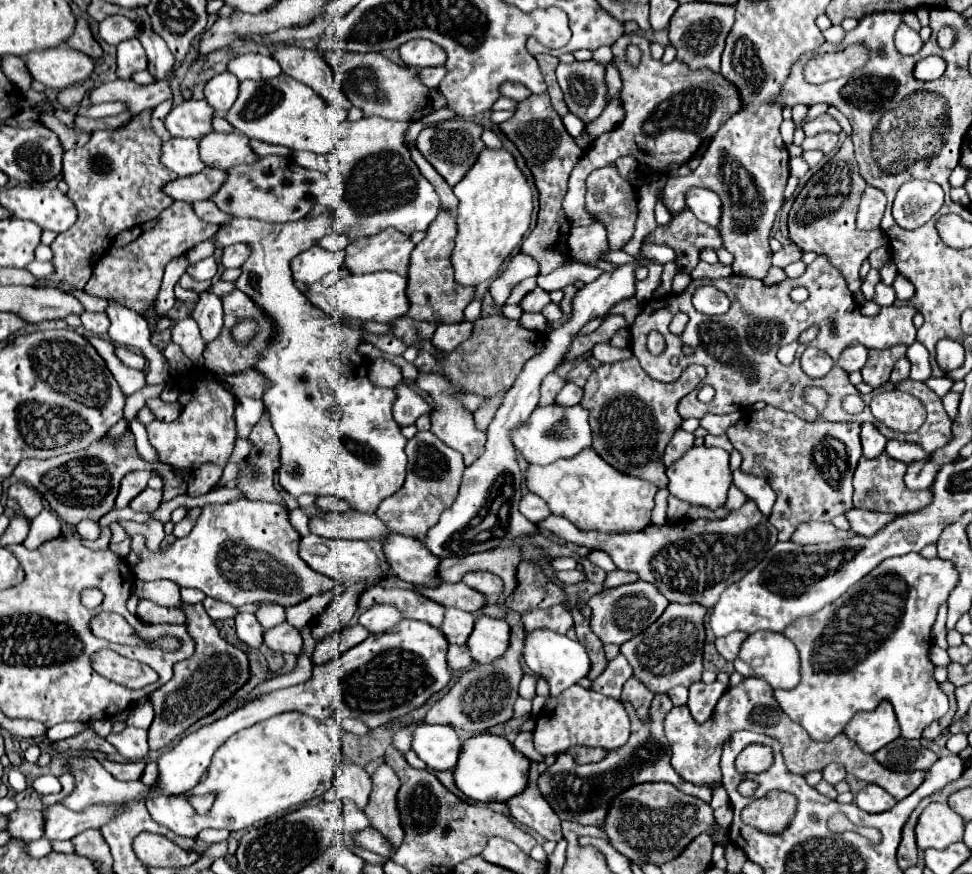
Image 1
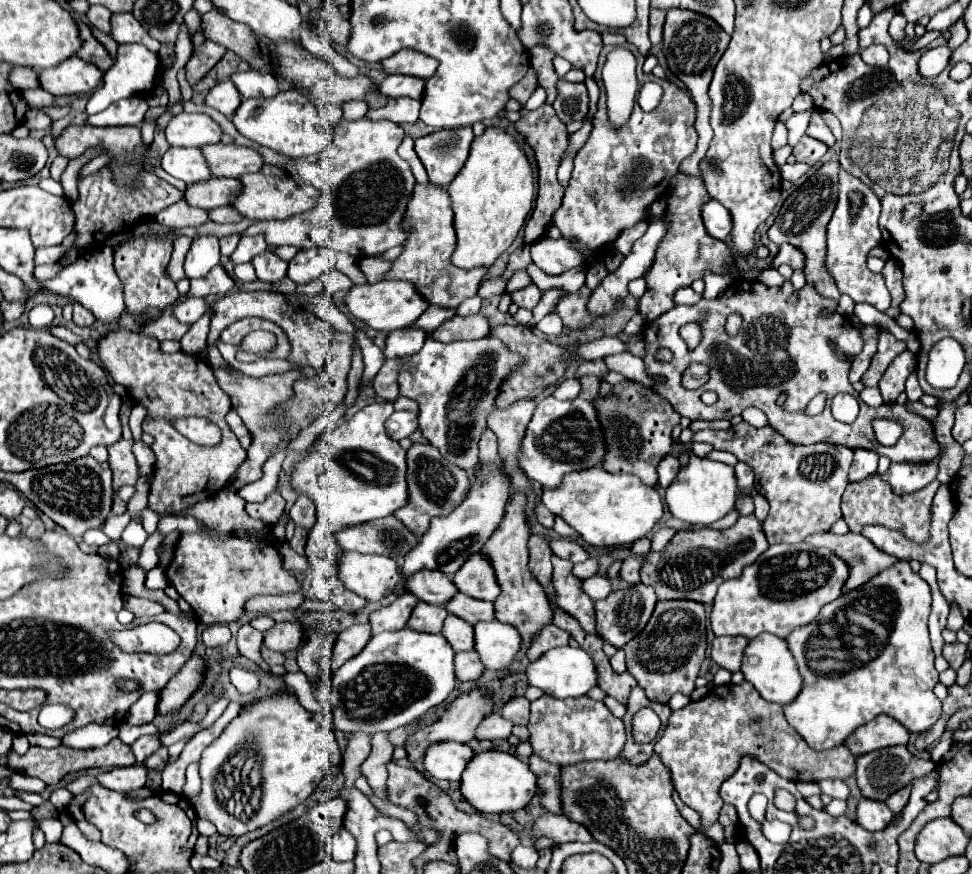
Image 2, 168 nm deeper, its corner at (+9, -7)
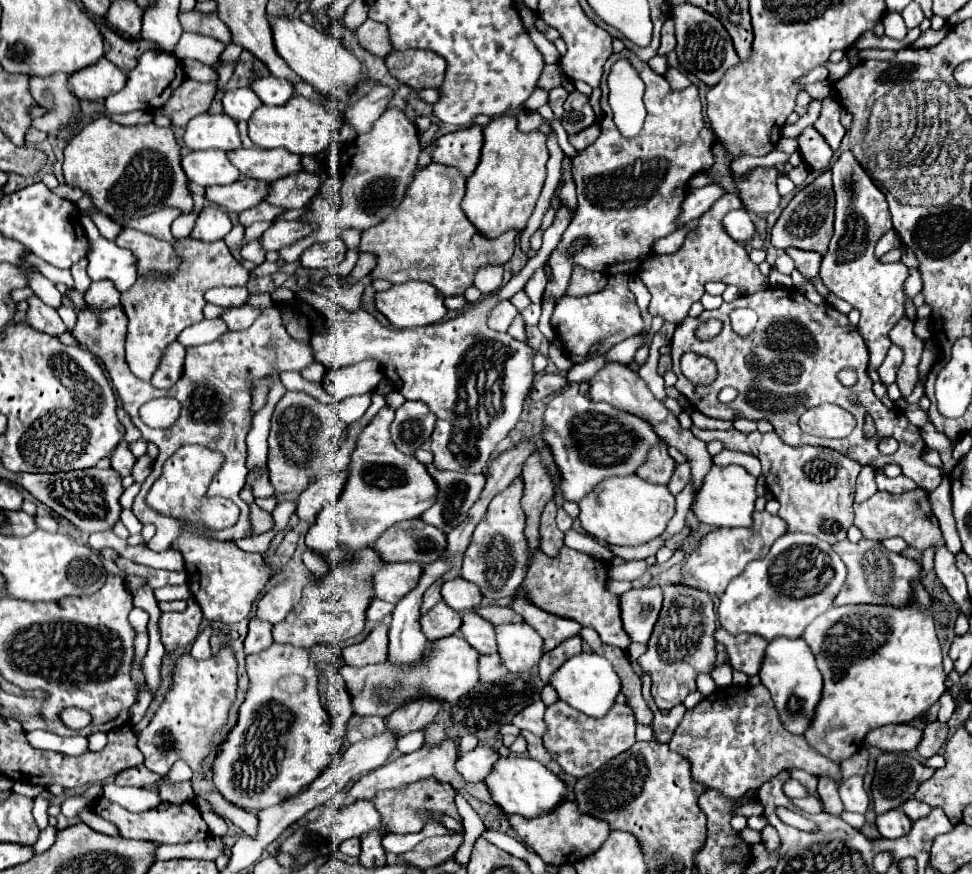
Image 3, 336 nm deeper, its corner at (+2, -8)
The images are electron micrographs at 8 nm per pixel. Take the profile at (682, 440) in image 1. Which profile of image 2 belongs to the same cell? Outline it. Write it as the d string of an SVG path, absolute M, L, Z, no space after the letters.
M673 454L665 456L659 462L657 472L659 472L659 486L665 490L667 486L671 486L671 480L675 480L675 476L679 472L679 460L677 460L677 456L673 456Z

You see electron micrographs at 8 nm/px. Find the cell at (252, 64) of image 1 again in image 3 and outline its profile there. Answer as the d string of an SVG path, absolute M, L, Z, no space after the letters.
M272 75L254 81L250 87L264 105L282 105L294 95L292 83L288 83L284 79L276 79Z

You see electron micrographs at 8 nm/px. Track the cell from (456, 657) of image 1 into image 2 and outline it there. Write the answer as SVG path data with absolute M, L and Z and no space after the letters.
M475 650L471 652L457 652L455 656L455 674L461 682L475 682L485 672L485 666L479 660L479 654Z

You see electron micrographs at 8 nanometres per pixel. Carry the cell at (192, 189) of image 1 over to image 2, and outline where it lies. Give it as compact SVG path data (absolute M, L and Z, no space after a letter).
M211 178L207 182L191 184L185 192L189 206L199 206L205 210L219 208L231 204L235 196L241 192L241 180L237 178Z

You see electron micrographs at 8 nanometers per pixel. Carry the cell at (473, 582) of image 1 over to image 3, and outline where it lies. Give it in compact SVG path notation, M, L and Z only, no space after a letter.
M516 477L502 493L498 493L492 499L488 513L476 527L472 541L464 553L460 577L478 585L478 589L482 591L482 597L486 597L488 601L514 597L518 587L524 581L526 539L522 533L524 517L522 517L520 505L518 505L518 501L522 497L522 489L524 489L524 481L522 481L522 477Z

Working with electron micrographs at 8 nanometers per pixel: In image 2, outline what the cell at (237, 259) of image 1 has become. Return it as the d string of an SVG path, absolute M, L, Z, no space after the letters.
M255 234L255 236L243 236L237 250L231 254L231 260L235 264L241 264L241 262L249 262L253 260L253 256L261 254L267 250L267 242L265 242L265 236L263 234Z

